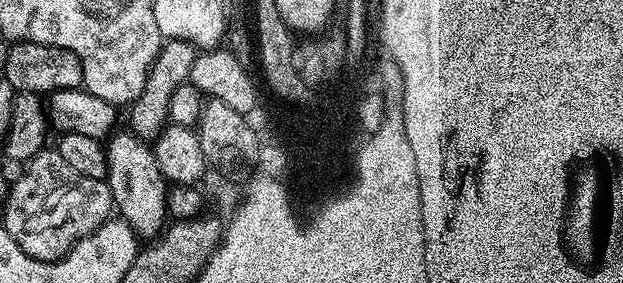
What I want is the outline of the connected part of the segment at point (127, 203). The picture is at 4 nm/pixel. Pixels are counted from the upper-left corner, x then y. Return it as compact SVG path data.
M129 131L111 133L104 148L106 151L104 180L110 188L115 210L120 214L121 220L128 222L134 228L139 238L157 237L168 221L166 212L168 182L160 167L156 167L153 148Z

